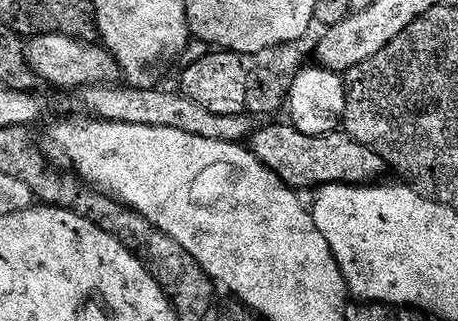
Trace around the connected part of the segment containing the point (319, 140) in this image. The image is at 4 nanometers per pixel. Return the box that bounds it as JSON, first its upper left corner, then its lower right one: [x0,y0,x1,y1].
[251,123,386,191]

